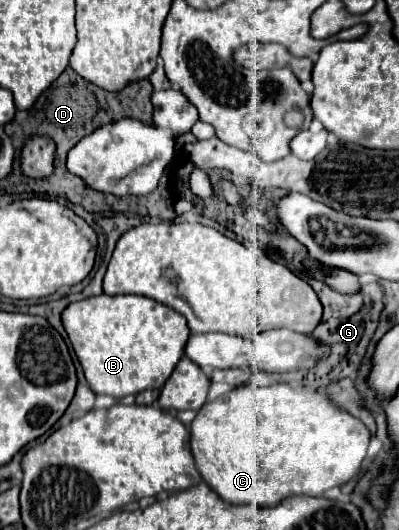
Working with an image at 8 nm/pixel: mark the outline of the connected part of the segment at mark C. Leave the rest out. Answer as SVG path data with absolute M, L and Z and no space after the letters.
M276 383L276 385L270 385L270 387L252 387L252 385L236 387L236 389L220 395L218 399L204 403L202 409L196 413L194 421L190 423L190 449L192 449L192 455L194 455L196 469L200 471L202 479L208 483L208 487L220 495L220 499L224 499L228 503L234 503L234 505L254 503L254 505L262 505L262 507L272 507L272 505L278 505L284 497L292 497L292 495L312 495L314 497L314 495L322 495L330 487L344 485L346 481L350 481L358 473L358 469L360 469L360 465L366 457L368 441L370 441L370 433L362 425L362 421L358 421L356 417L352 417L346 411L340 411L324 395L306 393L304 389L292 389L286 383Z

